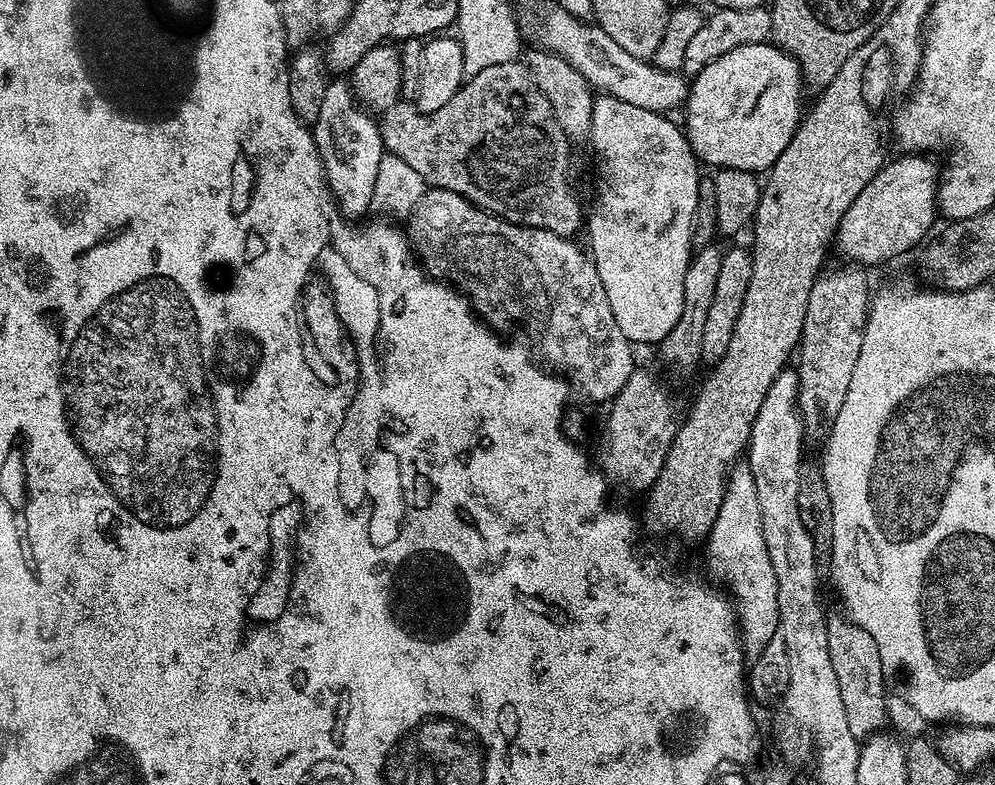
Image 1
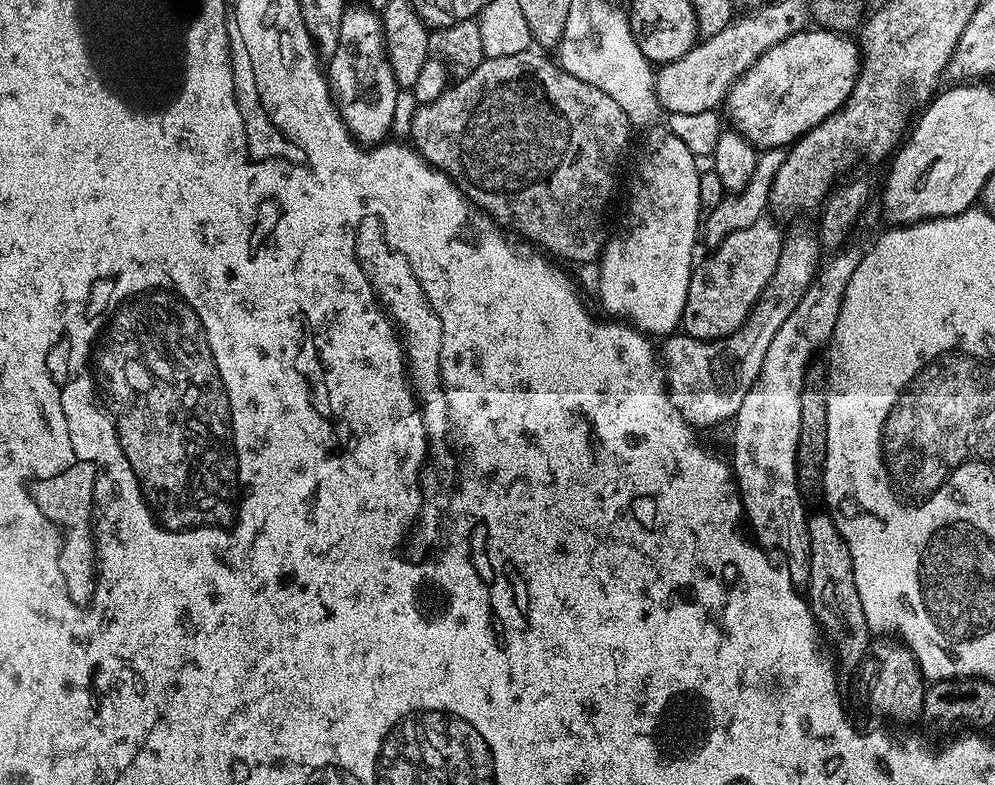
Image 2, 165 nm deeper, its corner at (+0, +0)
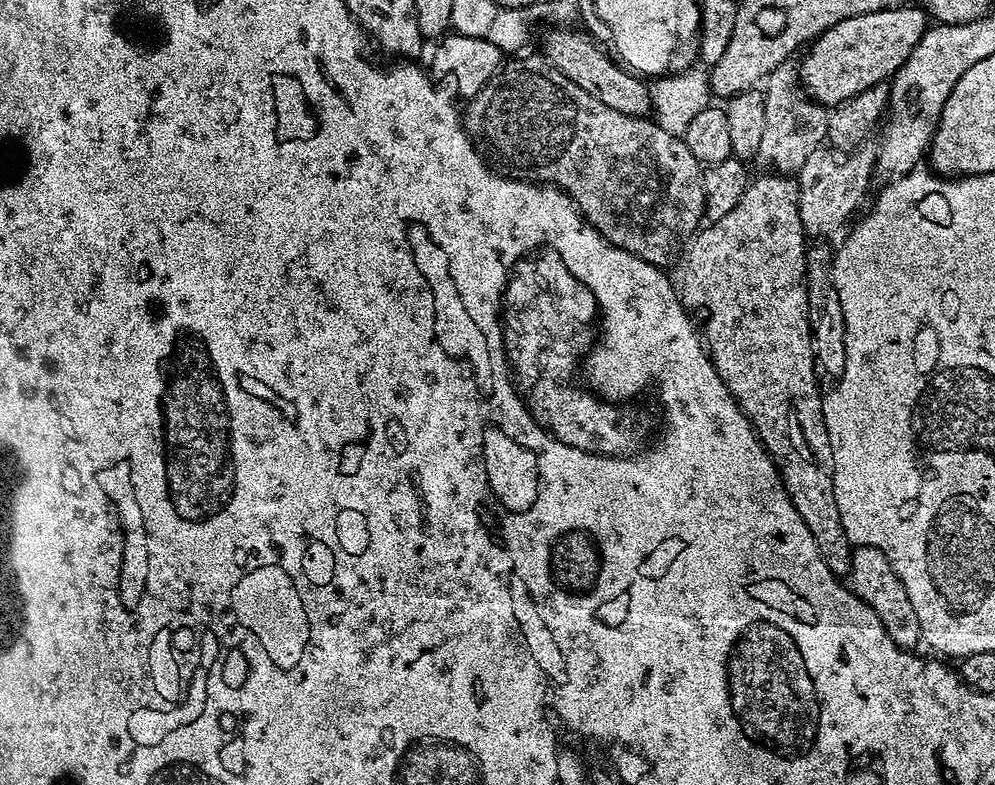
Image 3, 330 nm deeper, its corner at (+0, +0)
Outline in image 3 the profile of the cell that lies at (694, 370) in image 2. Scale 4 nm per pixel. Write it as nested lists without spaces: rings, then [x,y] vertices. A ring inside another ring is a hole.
[[[872,142],[859,144],[851,152],[821,146],[802,162],[794,179],[798,186],[798,214],[802,218],[805,237],[828,238],[831,232],[838,231],[857,215],[856,207],[863,202],[868,183],[876,172],[876,150],[877,145]]]

